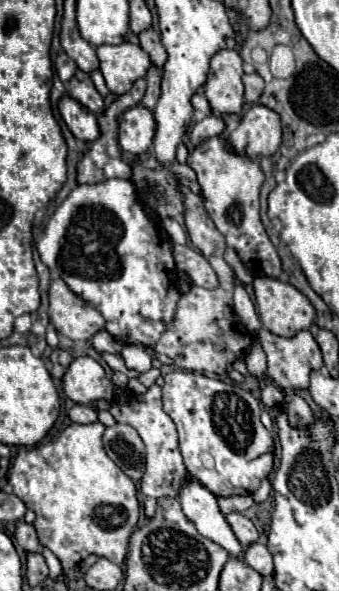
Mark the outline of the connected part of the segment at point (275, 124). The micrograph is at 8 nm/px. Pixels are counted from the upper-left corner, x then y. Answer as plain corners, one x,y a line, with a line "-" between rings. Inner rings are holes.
254,105
244,113
240,125
232,133
226,133
226,141
234,151
250,157
274,155
282,141
280,115
270,107

